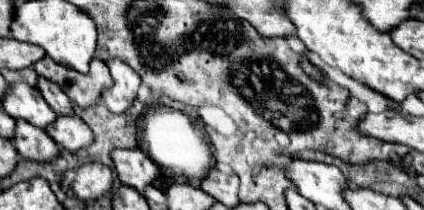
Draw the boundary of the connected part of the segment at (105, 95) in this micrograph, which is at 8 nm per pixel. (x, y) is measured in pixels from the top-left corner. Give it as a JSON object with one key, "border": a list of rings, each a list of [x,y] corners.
{"border":[[[108,58],[106,64],[110,68],[114,86],[102,90],[102,102],[106,104],[106,108],[110,112],[122,114],[132,106],[136,92],[140,88],[140,78],[126,62],[122,62],[118,58]]]}

